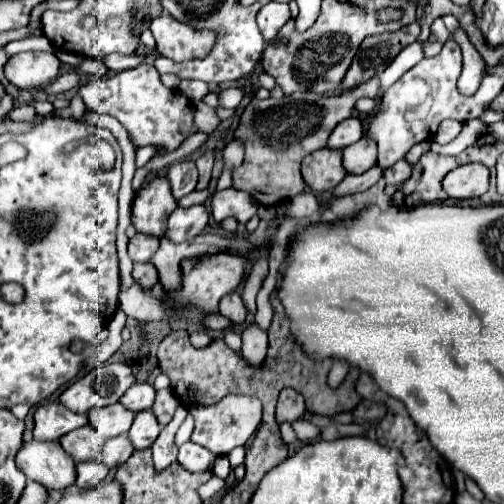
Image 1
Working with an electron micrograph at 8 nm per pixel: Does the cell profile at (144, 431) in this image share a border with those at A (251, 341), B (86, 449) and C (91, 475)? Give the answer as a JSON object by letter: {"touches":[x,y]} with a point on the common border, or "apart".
{"A":"apart","B":"apart","C":"apart"}

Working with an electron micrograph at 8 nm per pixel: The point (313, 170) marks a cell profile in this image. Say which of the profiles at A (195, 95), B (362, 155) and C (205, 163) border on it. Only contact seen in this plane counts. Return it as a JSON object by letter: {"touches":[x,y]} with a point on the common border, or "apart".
{"A":"apart","B":{"touches":[341,164]},"C":"apart"}

